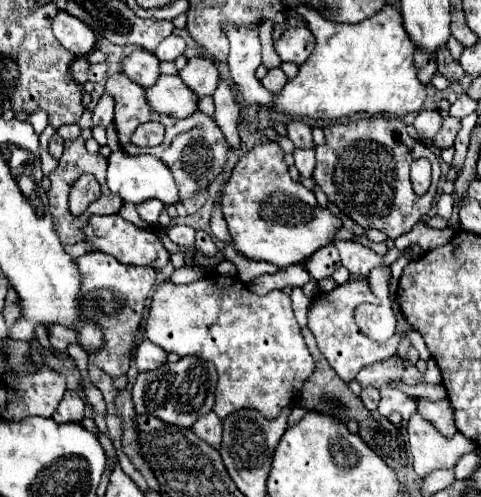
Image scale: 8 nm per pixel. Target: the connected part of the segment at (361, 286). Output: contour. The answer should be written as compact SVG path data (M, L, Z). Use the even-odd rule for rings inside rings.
M354 278L354 280L348 280L346 284L334 288L332 292L328 294L318 294L314 296L312 300L312 306L310 306L310 312L308 312L308 326L312 328L312 334L316 336L316 342L318 342L318 348L320 352L330 360L332 368L336 370L336 374L348 384L354 380L354 376L364 368L364 366L370 366L378 360L386 360L390 356L396 354L398 350L398 344L402 338L408 338L411 344L418 344L418 351L422 352L424 356L424 339L420 336L420 333L408 322L404 320L398 320L398 328L396 328L396 334L386 340L386 342L374 342L370 340L368 336L364 336L356 322L354 322L354 308L362 302L370 302L370 304L380 304L380 300L374 296L374 292L370 290L370 284L368 280L360 280L360 278Z

